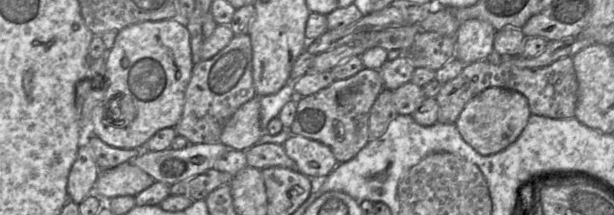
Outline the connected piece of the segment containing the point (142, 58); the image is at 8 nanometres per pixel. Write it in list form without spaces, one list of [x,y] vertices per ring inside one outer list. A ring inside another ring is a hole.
[[[179,18],[136,23],[118,31],[105,59],[108,87],[91,112],[87,133],[114,148],[145,150],[145,144],[155,133],[164,128],[174,128],[181,118],[185,92],[194,66],[189,31]]]

